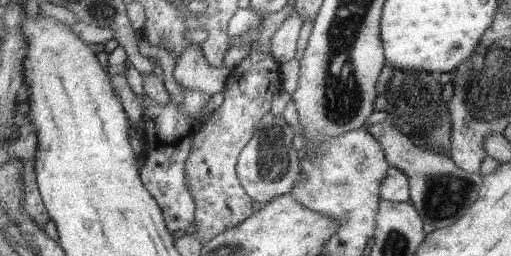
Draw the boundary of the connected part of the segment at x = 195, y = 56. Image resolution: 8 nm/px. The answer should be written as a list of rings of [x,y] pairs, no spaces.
[[[200,42],[185,47],[176,61],[175,70],[172,71],[176,82],[186,90],[204,92],[208,96],[223,92],[231,74],[228,66],[217,69],[205,60]]]

